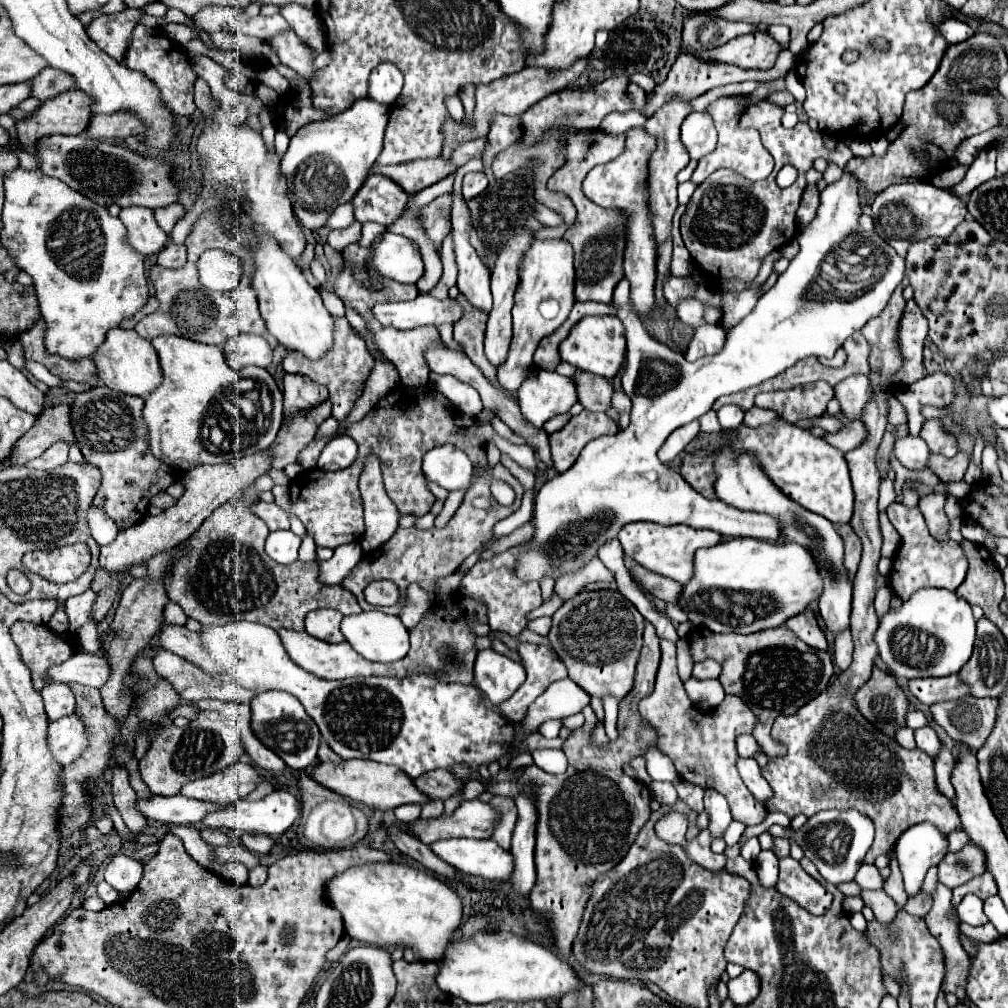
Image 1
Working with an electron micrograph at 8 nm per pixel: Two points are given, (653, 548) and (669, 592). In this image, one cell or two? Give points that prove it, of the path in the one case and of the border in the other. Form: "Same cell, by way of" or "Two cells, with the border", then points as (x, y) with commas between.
Two cells, with the border (633, 564), (641, 565), (643, 568), (656, 572), (661, 576), (672, 578), (682, 585)

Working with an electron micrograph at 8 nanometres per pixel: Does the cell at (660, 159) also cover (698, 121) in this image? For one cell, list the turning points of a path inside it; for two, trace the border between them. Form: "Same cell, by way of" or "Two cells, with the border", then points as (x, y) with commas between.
Two cells, with the border (691, 160), (687, 149), (683, 146), (680, 129), (685, 118), (693, 111)

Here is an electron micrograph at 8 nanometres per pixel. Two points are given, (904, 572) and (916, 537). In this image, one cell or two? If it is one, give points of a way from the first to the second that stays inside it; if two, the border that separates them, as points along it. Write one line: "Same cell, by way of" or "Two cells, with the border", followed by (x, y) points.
Same cell, by way of (903, 562)

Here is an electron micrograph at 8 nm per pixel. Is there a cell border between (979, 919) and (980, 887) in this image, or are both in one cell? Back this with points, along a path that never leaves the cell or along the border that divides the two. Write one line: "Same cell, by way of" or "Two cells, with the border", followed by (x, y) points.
Two cells, with the border (960, 922), (957, 908), (967, 894), (973, 893), (984, 902)

